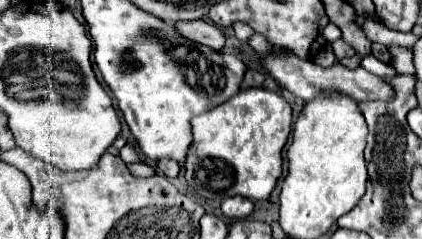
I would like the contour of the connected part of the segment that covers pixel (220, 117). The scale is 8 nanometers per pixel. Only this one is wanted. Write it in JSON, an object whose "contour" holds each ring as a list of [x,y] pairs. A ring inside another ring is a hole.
{"contour":[[[263,87],[243,89],[219,107],[197,115],[191,121],[193,143],[185,161],[189,187],[201,197],[225,199],[221,203],[223,215],[245,219],[253,211],[249,199],[267,199],[281,177],[281,151],[289,139],[291,123],[291,105],[281,95]],[[237,193],[243,197],[235,197]]]}

